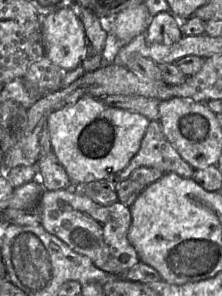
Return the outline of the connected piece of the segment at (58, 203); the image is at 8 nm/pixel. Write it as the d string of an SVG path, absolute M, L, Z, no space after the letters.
M74 185L67 189L44 191L36 207L41 226L58 237L73 251L88 257L99 269L116 276L140 262L135 248L128 240L131 227L131 211L126 205L116 202L102 206L74 192Z

